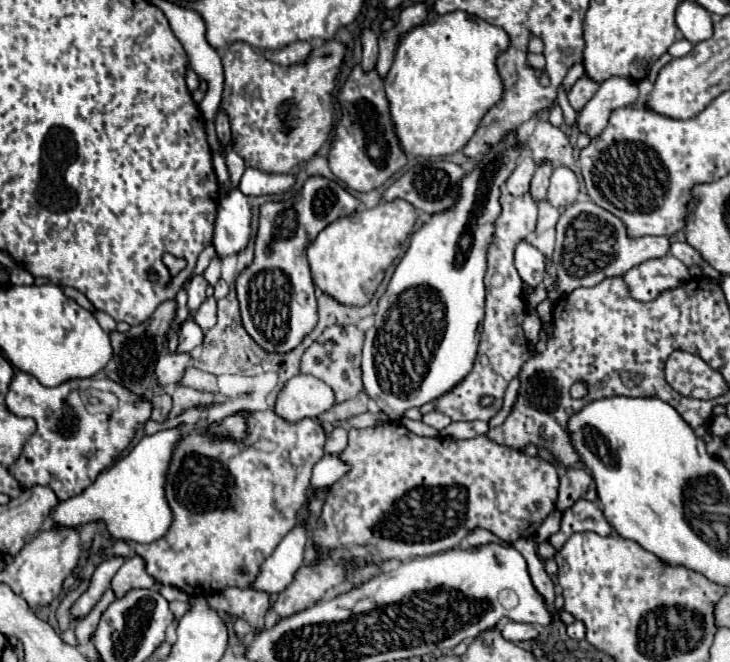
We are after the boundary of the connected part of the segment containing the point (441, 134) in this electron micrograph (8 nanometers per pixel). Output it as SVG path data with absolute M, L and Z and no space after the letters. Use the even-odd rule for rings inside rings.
M447 12L433 22L411 28L399 40L395 60L385 78L385 92L391 104L391 118L399 142L407 154L435 158L461 150L475 134L481 118L497 100L501 100L501 76L497 72L497 56L509 46L509 36L503 28L497 28L467 12Z

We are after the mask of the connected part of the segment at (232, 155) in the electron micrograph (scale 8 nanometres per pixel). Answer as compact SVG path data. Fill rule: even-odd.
M229 148L229 154L225 156L225 164L227 164L227 170L229 170L229 188L235 188L241 180L243 170L245 170L245 162L237 152L233 152Z

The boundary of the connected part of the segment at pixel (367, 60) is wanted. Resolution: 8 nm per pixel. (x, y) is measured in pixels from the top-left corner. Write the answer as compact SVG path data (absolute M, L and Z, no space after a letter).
M371 28L361 30L361 44L363 44L363 70L371 70L377 62L377 34Z

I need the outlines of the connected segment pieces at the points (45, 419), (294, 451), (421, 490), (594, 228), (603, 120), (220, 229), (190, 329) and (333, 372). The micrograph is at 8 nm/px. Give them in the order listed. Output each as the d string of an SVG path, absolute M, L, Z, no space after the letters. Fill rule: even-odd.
M25 372L15 374L5 396L5 404L15 416L31 416L37 422L37 430L25 444L21 458L11 466L13 476L23 488L31 488L35 484L49 486L59 500L77 496L89 484L93 484L97 474L109 468L127 450L137 426L143 424L153 410L147 396L145 400L137 400L133 392L121 388L121 384L109 378L77 378L55 388L47 388L35 376ZM91 388L113 392L119 398L119 410L113 414L89 414L87 402L83 400L83 390L87 392Z
M271 410L253 412L247 422L249 432L243 442L209 436L205 428L189 428L175 446L165 486L175 520L163 538L135 546L135 552L147 562L147 574L157 584L175 586L189 596L207 596L229 586L249 588L265 558L299 524L299 512L311 488L311 470L325 454L323 426L311 418L289 424Z
M389 422L377 428L351 428L349 444L341 458L351 464L351 472L329 488L321 522L313 530L313 542L323 552L323 560L319 566L301 566L289 588L277 596L273 612L279 620L317 604L327 590L339 586L345 580L339 566L339 558L343 556L381 564L385 560L403 562L411 556L441 554L457 546L475 528L489 530L511 544L519 538L533 538L541 522L555 510L559 488L555 466L539 456L531 458L519 450L495 444L485 436L471 440L425 438L409 432L401 422Z
M573 202L571 206L565 208L557 222L557 240L555 240L555 250L553 250L553 264L557 268L557 292L559 294L569 294L579 286L593 286L599 284L605 278L613 276L623 276L627 270L631 270L637 264L643 264L645 260L651 258L663 258L669 252L669 238L667 236L639 236L633 240L627 236L627 228L623 220L613 216L611 212L603 210L595 202Z
M611 76L609 80L599 84L599 90L595 96L585 104L585 108L579 112L577 124L581 132L587 132L591 138L599 136L605 128L609 116L617 108L631 106L639 98L639 88L635 80Z
M237 188L217 204L213 244L221 258L241 252L251 236L251 206Z
M193 318L185 320L179 330L179 348L177 352L191 352L193 348L201 346L203 342L203 330L195 324Z
M329 326L301 356L301 374L315 376L335 392L335 404L355 398L363 392L361 382L361 346L363 332L355 326Z

